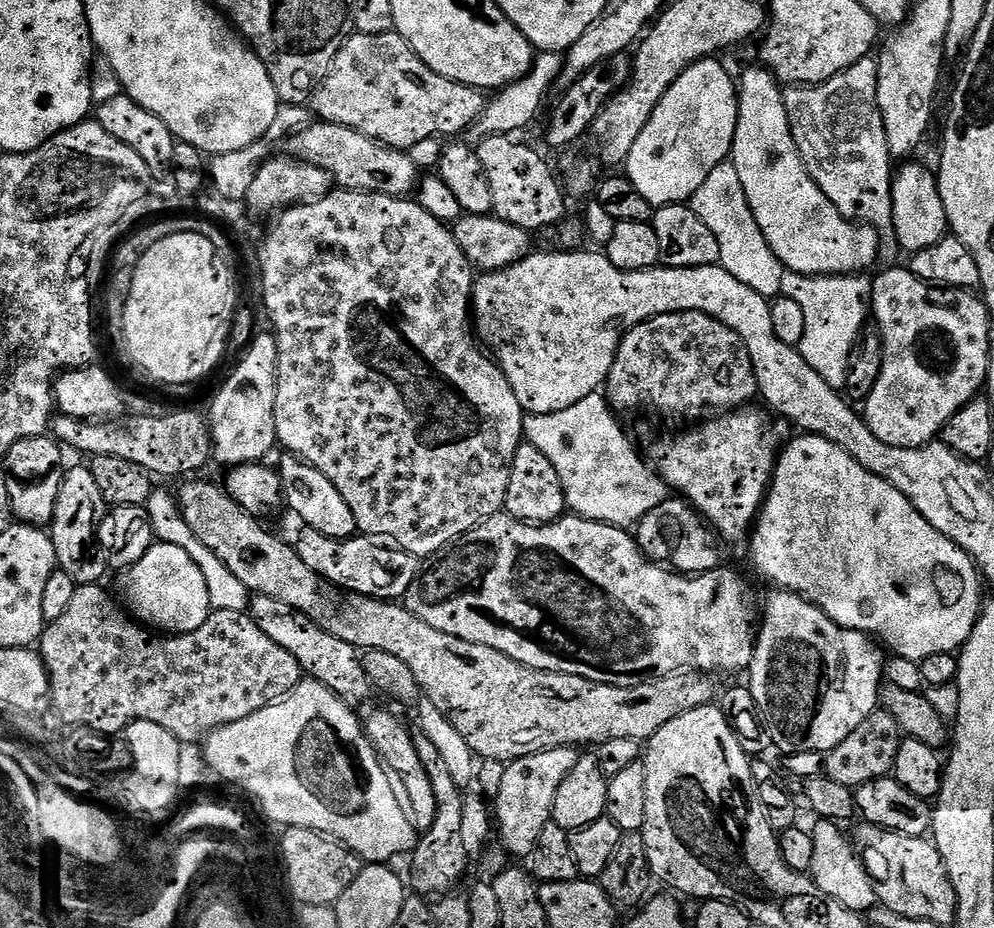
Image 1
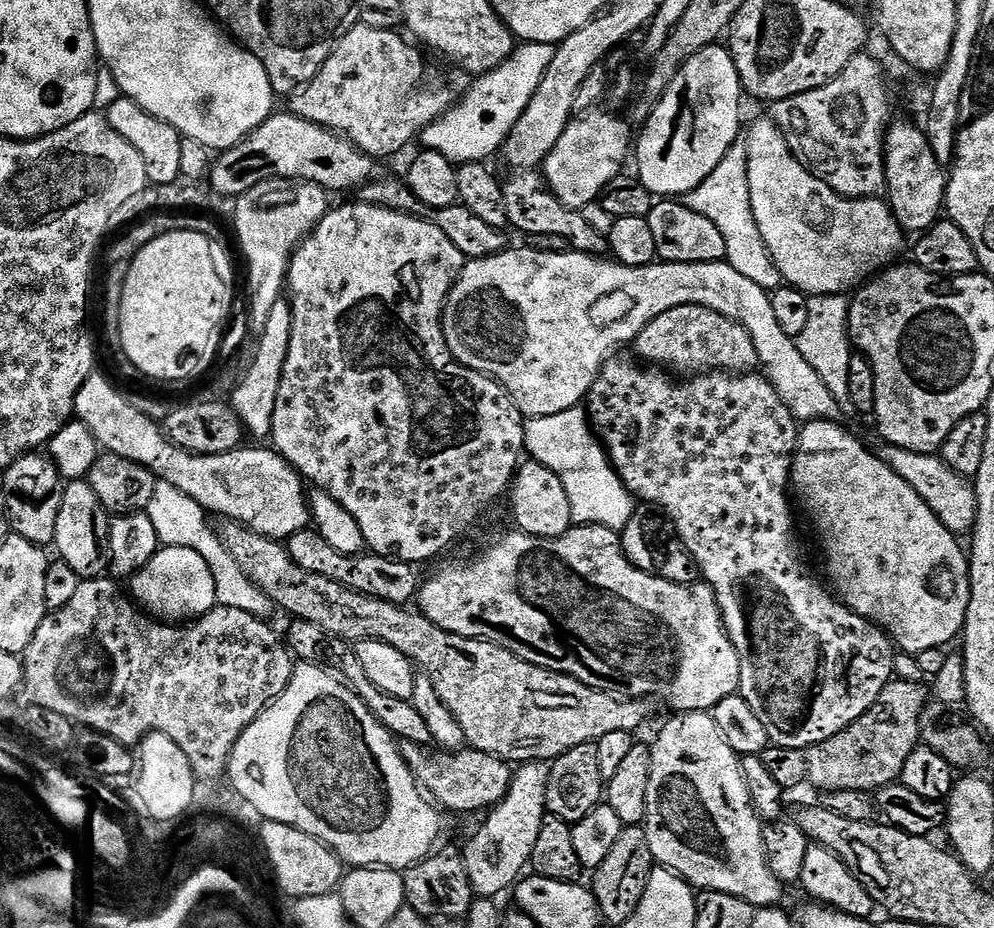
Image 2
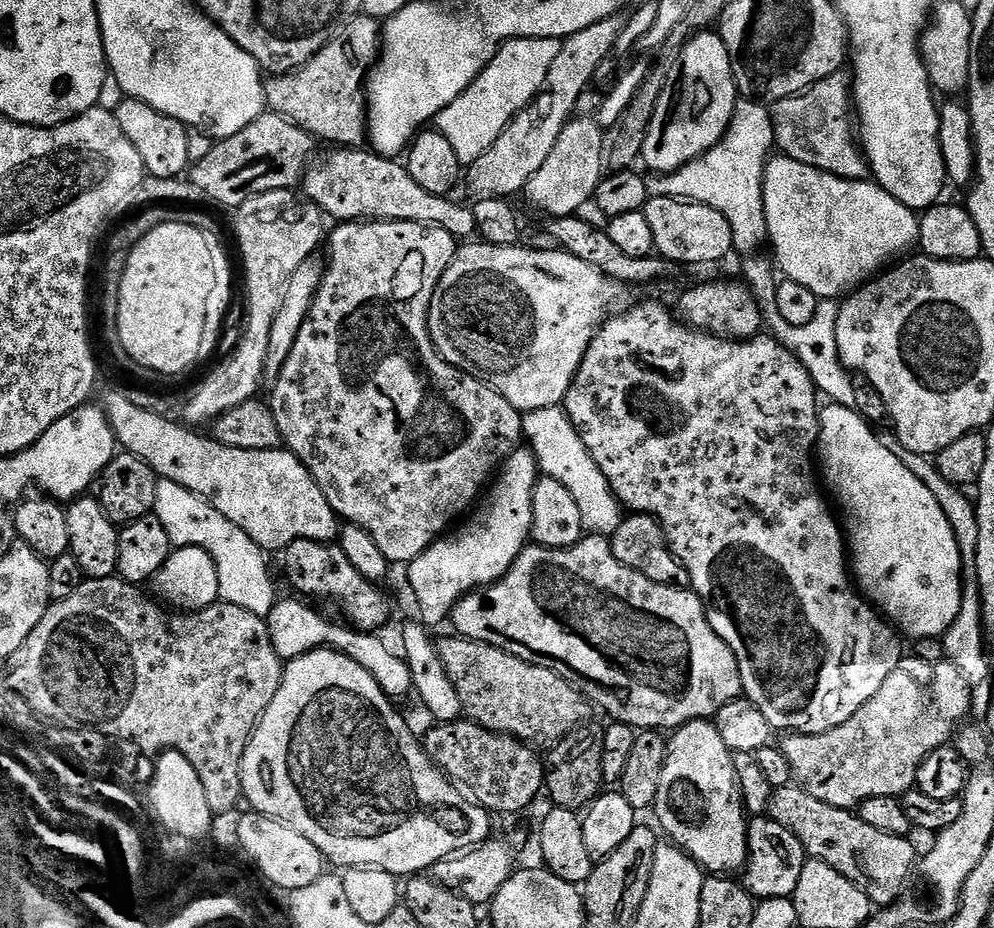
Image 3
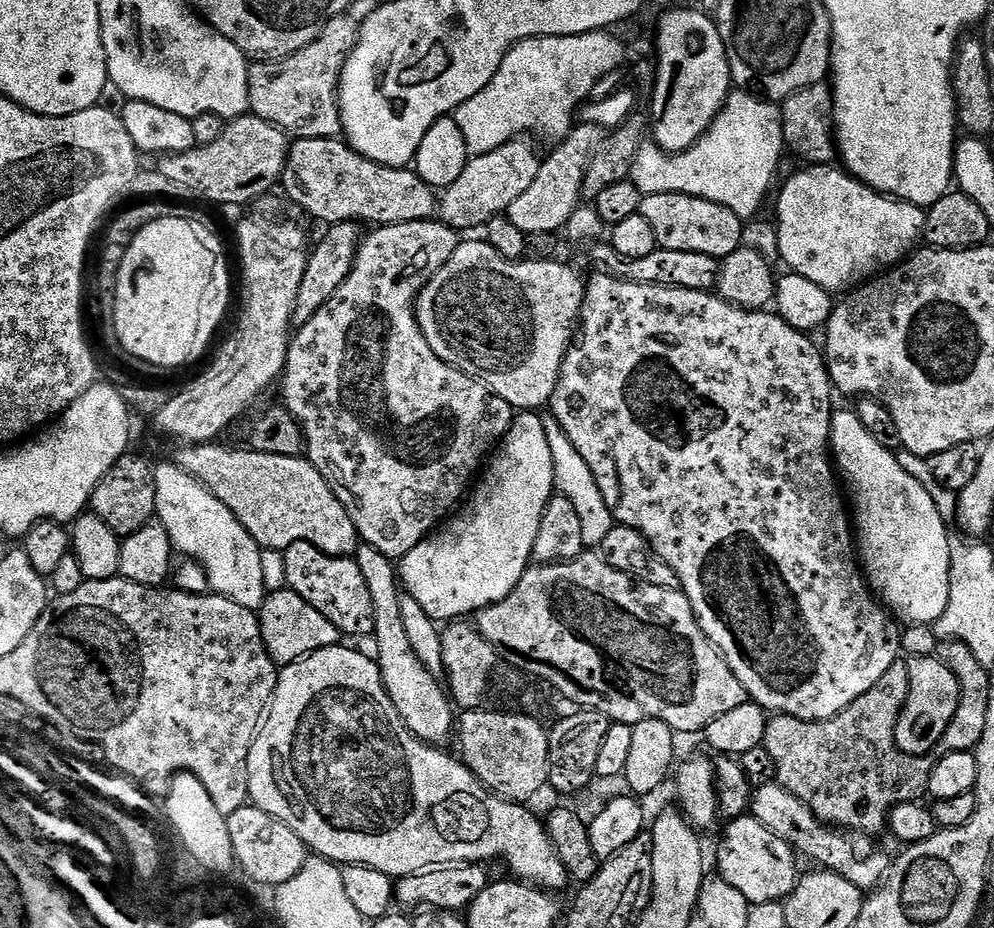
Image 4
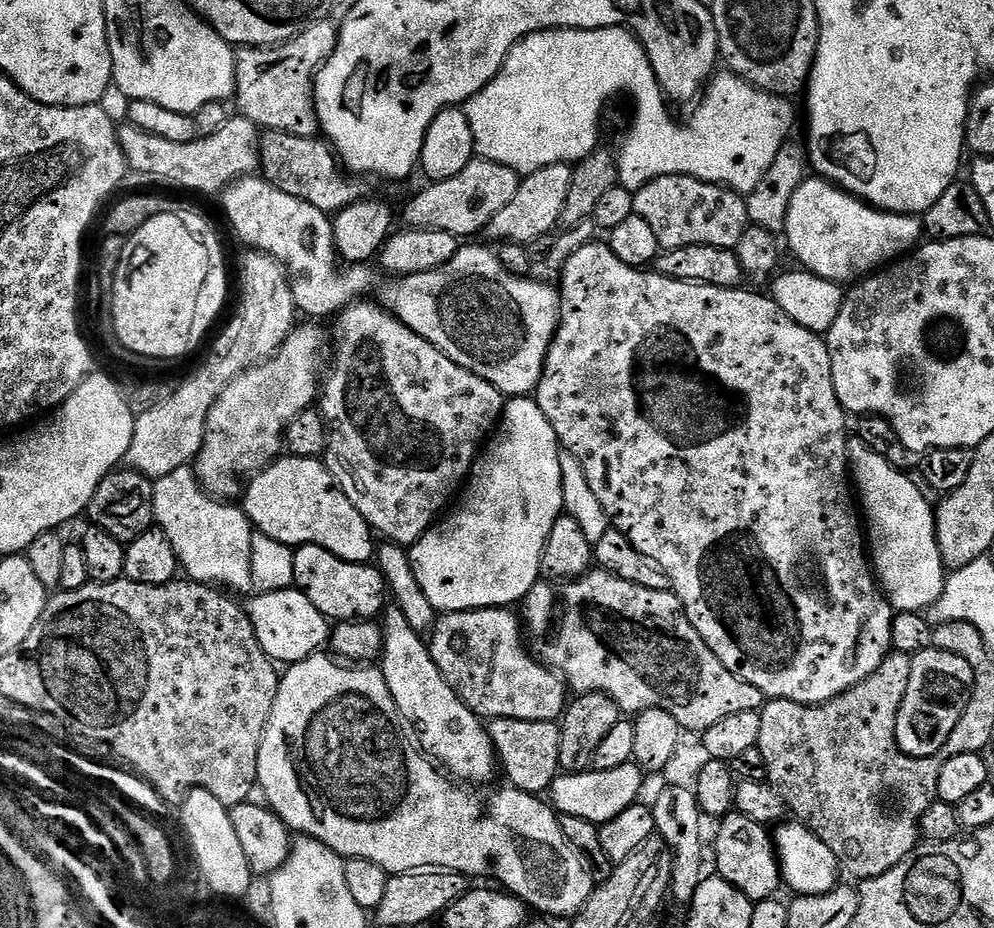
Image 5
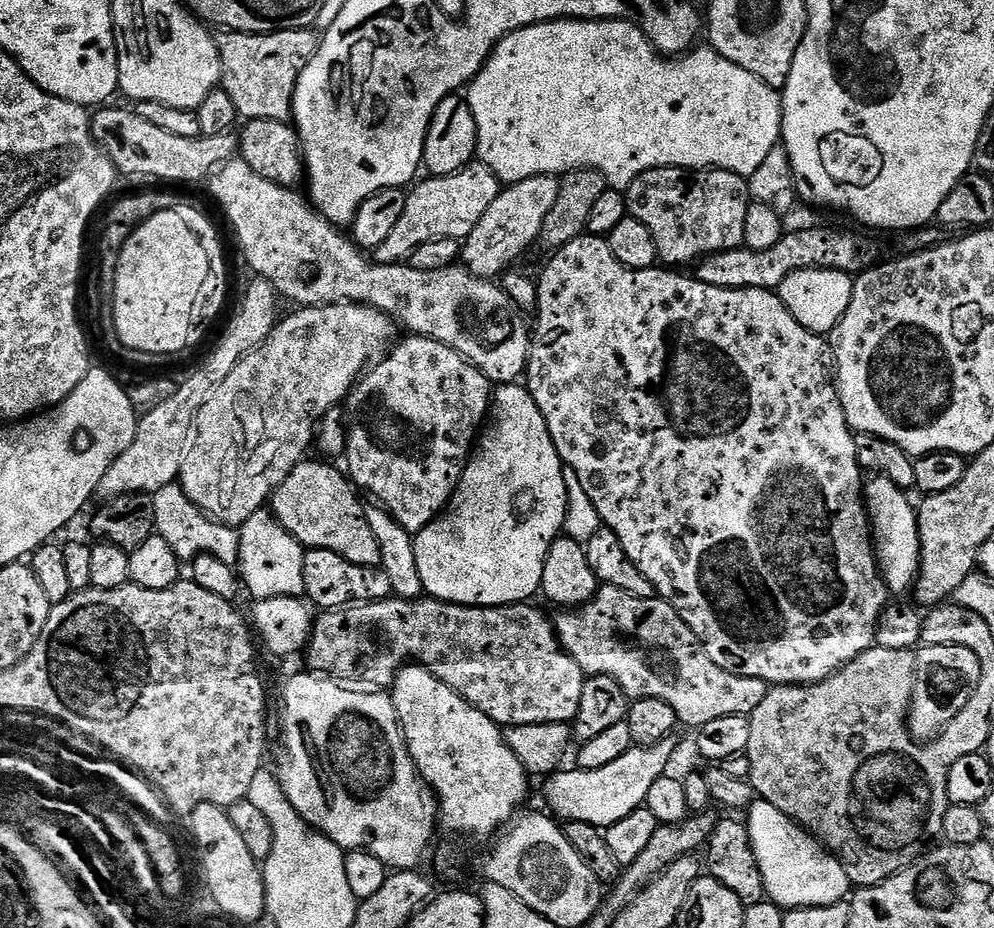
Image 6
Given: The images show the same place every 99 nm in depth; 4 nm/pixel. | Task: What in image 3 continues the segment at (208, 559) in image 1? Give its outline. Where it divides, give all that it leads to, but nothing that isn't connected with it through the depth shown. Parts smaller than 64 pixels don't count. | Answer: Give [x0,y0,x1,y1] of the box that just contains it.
[154,479,278,617]

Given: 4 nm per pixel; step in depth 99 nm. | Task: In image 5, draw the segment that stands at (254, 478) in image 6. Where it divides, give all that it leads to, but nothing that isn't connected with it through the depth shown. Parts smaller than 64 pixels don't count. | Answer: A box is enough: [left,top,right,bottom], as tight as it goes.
[194,323,330,502]

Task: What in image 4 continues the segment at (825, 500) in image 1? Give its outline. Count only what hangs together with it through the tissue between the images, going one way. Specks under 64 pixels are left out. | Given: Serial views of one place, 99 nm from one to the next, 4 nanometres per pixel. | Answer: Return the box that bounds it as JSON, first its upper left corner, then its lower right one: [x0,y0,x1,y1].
[830,411,950,625]

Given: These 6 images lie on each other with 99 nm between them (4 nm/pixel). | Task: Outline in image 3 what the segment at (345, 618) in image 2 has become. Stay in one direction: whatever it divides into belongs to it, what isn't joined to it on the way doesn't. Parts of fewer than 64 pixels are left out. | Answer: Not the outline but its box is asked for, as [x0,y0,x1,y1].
[440,634,589,750]

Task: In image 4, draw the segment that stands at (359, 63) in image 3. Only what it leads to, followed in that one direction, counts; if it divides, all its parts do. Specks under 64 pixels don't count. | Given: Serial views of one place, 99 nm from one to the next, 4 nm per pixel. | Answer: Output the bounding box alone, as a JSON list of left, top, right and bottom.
[248,14,360,140]

